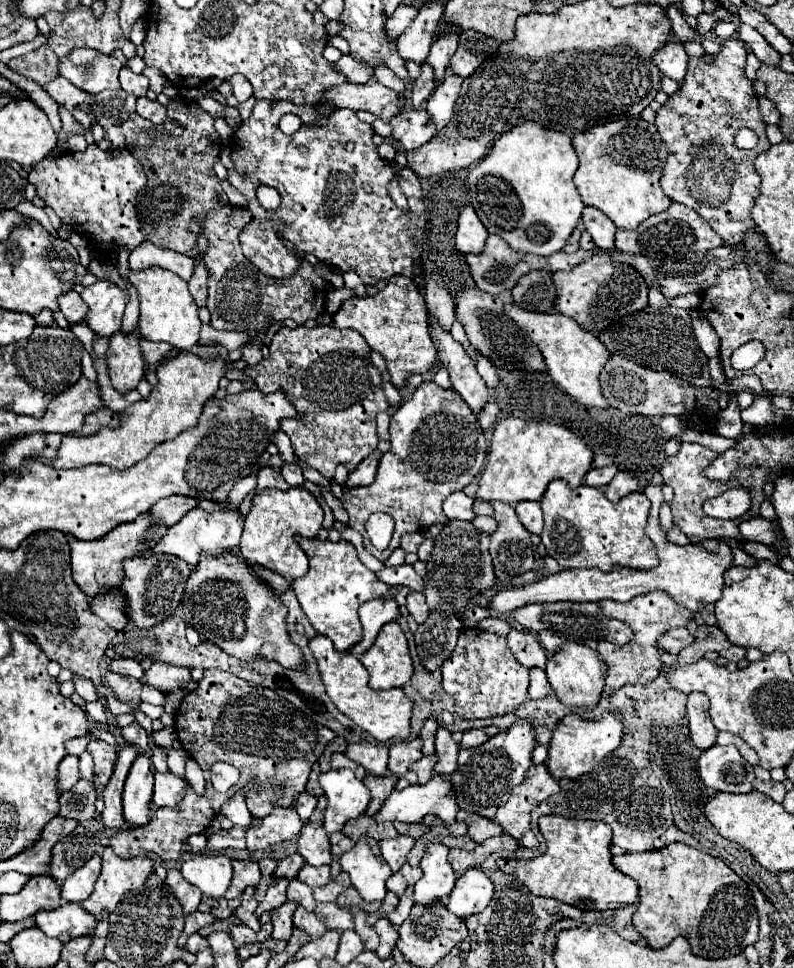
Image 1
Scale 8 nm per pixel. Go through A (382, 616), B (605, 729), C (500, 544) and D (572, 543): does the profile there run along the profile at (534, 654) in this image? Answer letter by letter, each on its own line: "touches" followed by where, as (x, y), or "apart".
A: apart
B: apart
C: apart
D: apart

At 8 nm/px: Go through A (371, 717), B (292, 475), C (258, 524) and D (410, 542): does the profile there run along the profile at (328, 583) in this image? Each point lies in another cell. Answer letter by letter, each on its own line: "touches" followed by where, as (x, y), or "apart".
A: touches (333, 643)
B: apart
C: touches (304, 552)
D: apart

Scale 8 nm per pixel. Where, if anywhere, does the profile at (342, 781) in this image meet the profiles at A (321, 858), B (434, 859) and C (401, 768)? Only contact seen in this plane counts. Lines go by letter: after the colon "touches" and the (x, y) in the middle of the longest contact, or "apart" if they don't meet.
A: touches (324, 829)
B: apart
C: apart

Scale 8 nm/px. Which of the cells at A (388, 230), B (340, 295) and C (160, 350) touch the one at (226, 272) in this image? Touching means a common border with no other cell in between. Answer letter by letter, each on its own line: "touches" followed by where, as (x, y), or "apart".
A: touches (249, 259)
B: touches (325, 301)
C: apart

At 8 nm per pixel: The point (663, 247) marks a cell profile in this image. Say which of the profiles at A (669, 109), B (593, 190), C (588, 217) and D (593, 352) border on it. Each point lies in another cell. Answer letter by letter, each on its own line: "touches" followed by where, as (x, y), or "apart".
A: touches (701, 217)
B: touches (645, 219)
C: touches (614, 238)
D: apart

